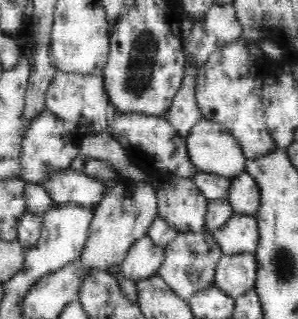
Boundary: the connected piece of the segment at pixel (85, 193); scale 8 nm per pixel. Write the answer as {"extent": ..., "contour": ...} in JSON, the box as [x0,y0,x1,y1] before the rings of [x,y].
{"extent":[46,171,111,211],"contour":[[[70,171],[60,173],[56,178],[53,178],[53,181],[46,185],[46,190],[56,204],[72,203],[80,207],[88,207],[93,211],[100,203],[104,202],[104,197],[111,191],[104,183],[92,179],[88,180],[86,176],[78,176]]]}

